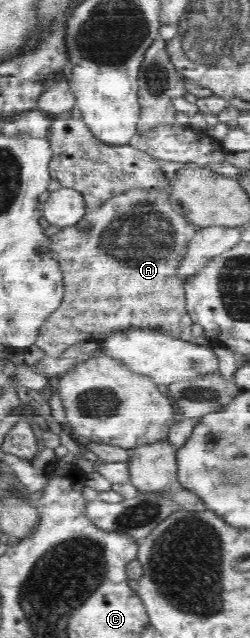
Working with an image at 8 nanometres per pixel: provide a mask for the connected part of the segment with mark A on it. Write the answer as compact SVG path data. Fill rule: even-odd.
M160 161L169 187L166 190L148 191L132 189L114 197L100 209L87 210L78 224L50 236L50 243L41 251L48 253L60 263L64 275L64 301L38 329L34 345L46 352L47 356L59 358L70 345L78 341L104 339L112 331L120 329L154 329L168 333L172 338L189 341L192 337L193 321L185 307L185 280L177 275L178 265L186 255L187 246L196 235L196 227L182 214L176 213L169 201L171 183L186 164Z

